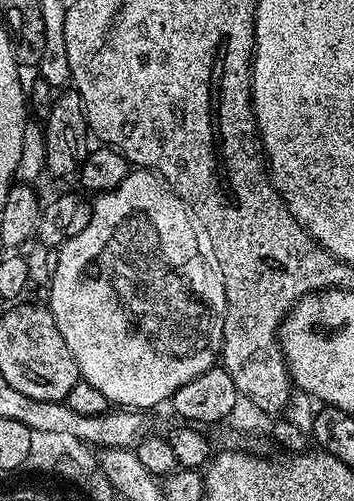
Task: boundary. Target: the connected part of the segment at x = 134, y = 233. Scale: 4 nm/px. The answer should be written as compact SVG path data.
M135 168L116 187L107 193L99 193L93 198L91 219L87 227L74 238L68 238L57 250L58 262L54 265L54 278L50 281L50 301L48 308L52 319L56 319L56 327L60 327L60 335L64 335L64 343L68 343L68 351L72 351L72 359L76 359L76 367L81 380L92 383L115 406L127 410L149 411L153 405L162 405L173 398L184 383L192 383L196 375L204 375L204 371L215 368L222 351L222 336L226 322L226 292L221 276L212 264L211 258L198 246L200 233L196 222L178 194L158 176L152 169Z

